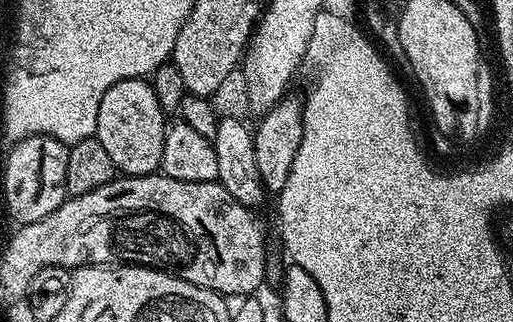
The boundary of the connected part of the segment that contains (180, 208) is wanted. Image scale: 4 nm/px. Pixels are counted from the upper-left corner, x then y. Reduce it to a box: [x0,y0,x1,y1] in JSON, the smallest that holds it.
[137,171,266,297]

